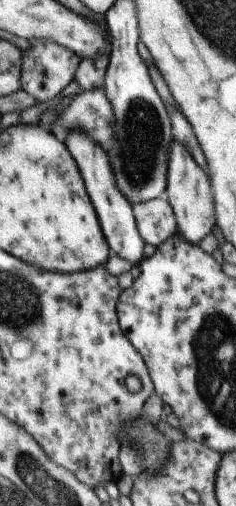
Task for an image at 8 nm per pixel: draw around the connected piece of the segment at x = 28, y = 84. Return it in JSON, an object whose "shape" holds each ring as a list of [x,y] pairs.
{"shape":[[[34,38],[28,42],[28,49],[20,50],[18,84],[20,84],[20,89],[23,92],[36,100],[36,103],[45,103],[62,92],[64,87],[73,81],[77,65],[81,59],[74,52],[70,52],[68,48],[64,48],[52,40],[36,40]]]}

